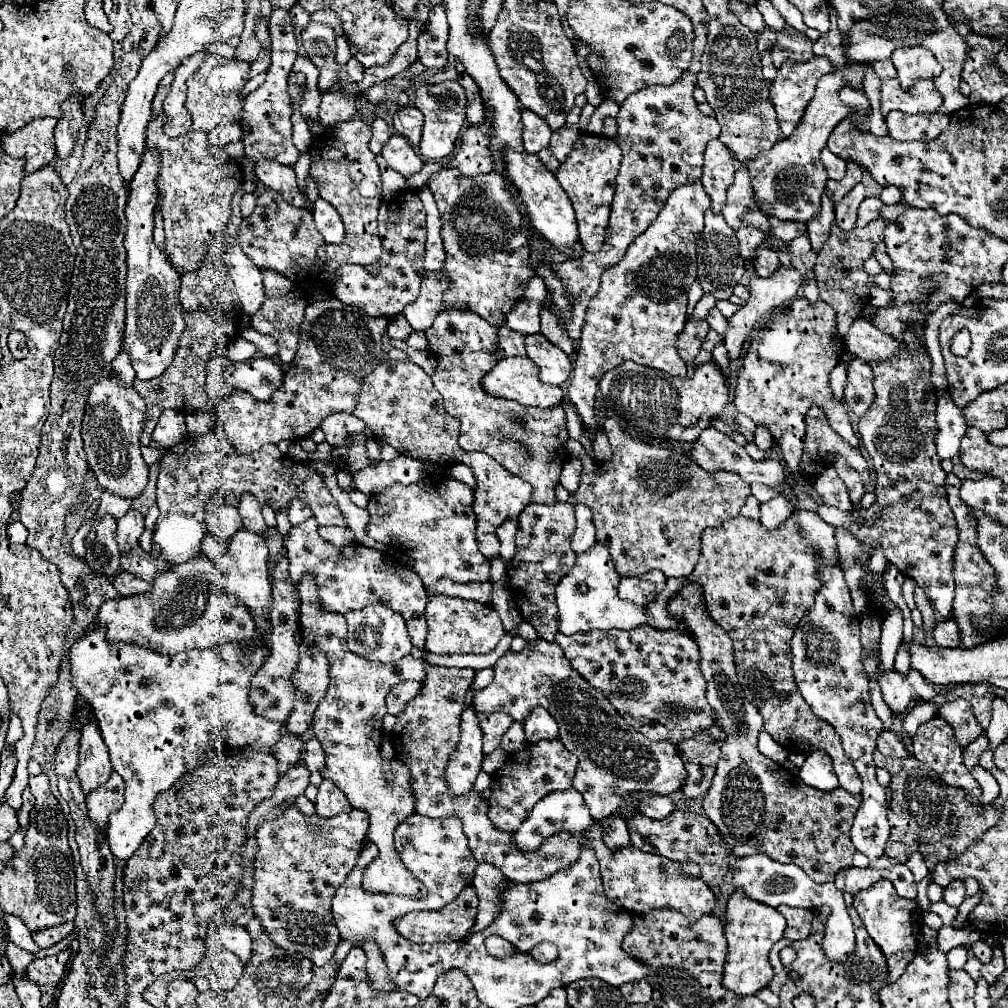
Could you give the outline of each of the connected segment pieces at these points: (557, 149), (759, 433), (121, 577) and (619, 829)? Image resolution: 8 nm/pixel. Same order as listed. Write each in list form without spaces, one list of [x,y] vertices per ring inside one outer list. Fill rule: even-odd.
[[[565,125],[563,129],[555,131],[553,137],[551,137],[551,145],[549,145],[551,153],[553,153],[559,161],[565,161],[567,155],[573,151],[573,145],[575,145],[577,137],[579,137],[579,129],[577,129],[577,127]]]
[[[757,427],[757,429],[755,429],[755,445],[757,445],[759,449],[763,449],[765,453],[769,453],[771,447],[773,447],[773,443],[775,443],[775,439],[771,437],[771,433],[769,433],[765,427]]]
[[[127,571],[119,573],[117,577],[113,577],[113,585],[115,585],[115,589],[117,589],[123,597],[151,591],[151,583],[149,583],[149,581],[143,581],[143,579],[139,579],[139,577],[135,577],[135,575],[127,573]]]
[[[613,817],[607,821],[609,825],[609,831],[607,835],[603,837],[607,847],[615,849],[615,847],[623,847],[623,845],[629,845],[631,839],[629,839],[629,833],[627,833],[627,823],[621,819],[621,817]]]

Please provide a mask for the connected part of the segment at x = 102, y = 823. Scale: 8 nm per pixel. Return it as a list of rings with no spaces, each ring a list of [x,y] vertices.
[[[111,773],[111,779],[99,789],[93,789],[87,795],[87,809],[89,817],[105,831],[107,827],[107,817],[109,813],[117,811],[123,805],[123,791],[125,791],[125,781],[119,777],[119,773]]]

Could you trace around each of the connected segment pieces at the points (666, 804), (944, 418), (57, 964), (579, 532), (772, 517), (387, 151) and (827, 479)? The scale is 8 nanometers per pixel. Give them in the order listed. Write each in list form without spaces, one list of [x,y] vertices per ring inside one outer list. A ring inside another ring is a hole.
[[[651,795],[651,797],[643,797],[637,801],[639,803],[639,811],[645,815],[645,817],[651,817],[651,819],[663,819],[667,815],[671,815],[677,805],[673,803],[671,797],[665,797],[665,795]]]
[[[941,393],[937,401],[937,455],[939,459],[951,459],[959,455],[959,443],[963,433],[967,431],[965,427],[965,417],[959,407],[953,405],[951,397],[947,393]]]
[[[63,949],[57,955],[43,957],[43,959],[33,959],[31,965],[25,969],[27,977],[39,983],[39,989],[43,993],[41,995],[43,1007],[47,1007],[53,1001],[55,989],[57,989],[57,985],[63,979],[63,973],[65,973],[65,965],[69,961],[69,955],[71,955],[71,951],[69,949]]]
[[[575,505],[577,515],[577,529],[571,537],[571,547],[575,553],[585,553],[591,545],[595,545],[595,527],[591,521],[591,511],[585,505]]]
[[[773,497],[771,501],[761,505],[759,521],[767,529],[777,529],[779,525],[783,525],[783,521],[787,521],[787,517],[791,517],[791,507],[783,497]]]
[[[399,135],[389,137],[389,141],[383,145],[381,155],[391,169],[395,169],[397,173],[401,173],[405,177],[421,171],[421,167],[425,165],[425,161],[413,151],[409,141]]]
[[[827,467],[817,475],[817,479],[813,483],[813,489],[823,499],[825,505],[833,505],[841,511],[851,511],[853,509],[853,503],[847,495],[845,483],[839,479],[839,475],[835,473],[833,467]]]

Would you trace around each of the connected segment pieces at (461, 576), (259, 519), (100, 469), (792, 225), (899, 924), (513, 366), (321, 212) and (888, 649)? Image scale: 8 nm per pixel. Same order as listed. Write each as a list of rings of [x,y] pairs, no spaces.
[[[431,473],[423,477],[423,481],[415,485],[393,485],[379,495],[371,497],[369,501],[369,523],[367,523],[367,535],[387,547],[403,549],[411,561],[413,569],[423,581],[425,587],[431,587],[443,577],[449,577],[455,583],[471,583],[471,581],[491,581],[489,575],[489,561],[479,553],[477,539],[475,539],[475,515],[473,515],[473,489],[465,483],[459,483],[443,473]]]
[[[243,495],[243,499],[239,501],[237,505],[239,509],[239,515],[243,519],[243,525],[247,529],[251,529],[253,533],[259,533],[259,535],[265,535],[265,531],[269,529],[263,515],[261,515],[261,505],[255,501],[253,495]]]
[[[111,375],[91,387],[81,435],[85,441],[85,453],[89,467],[97,475],[97,481],[111,493],[123,499],[137,499],[147,487],[149,467],[139,451],[139,435],[145,425],[145,401],[133,387],[121,387]]]
[[[769,217],[771,223],[771,235],[777,237],[783,243],[789,243],[791,239],[795,239],[797,235],[805,233],[805,223],[797,223],[797,221],[781,221],[777,217]]]
[[[879,879],[865,891],[855,895],[853,907],[857,909],[867,933],[875,939],[875,943],[883,949],[889,965],[889,981],[897,981],[903,975],[903,969],[909,965],[911,957],[917,955],[919,931],[921,931],[921,915],[923,911],[915,901],[903,899],[895,893],[895,887],[887,879]]]
[[[527,357],[501,359],[483,377],[483,387],[491,395],[541,409],[555,407],[563,401],[563,389],[559,385],[543,385],[539,381],[539,369]]]
[[[317,199],[313,215],[315,215],[315,227],[327,243],[341,243],[343,241],[345,229],[343,229],[341,217],[327,201]]]
[[[893,609],[883,621],[883,631],[881,631],[881,671],[890,671],[894,669],[895,655],[897,649],[903,641],[903,615],[899,609]]]

